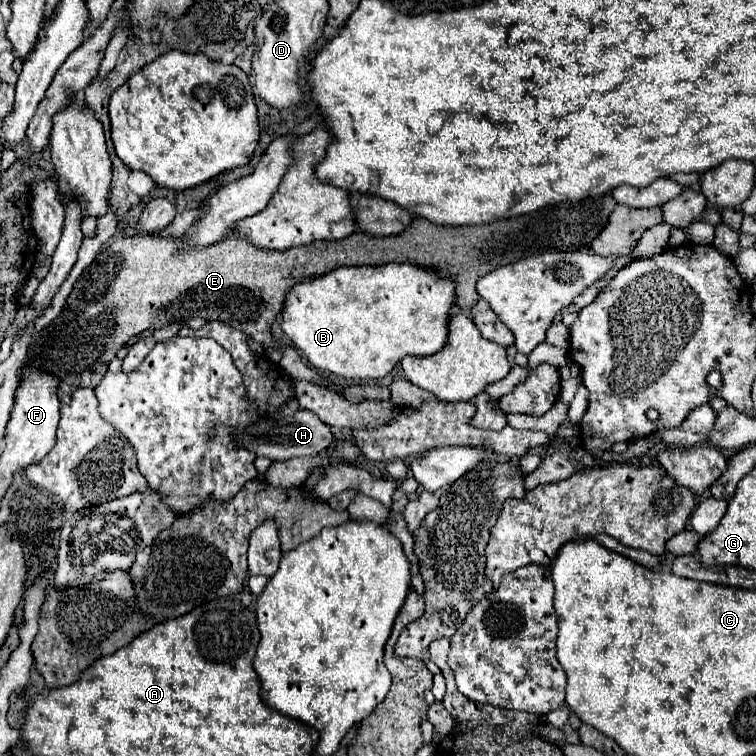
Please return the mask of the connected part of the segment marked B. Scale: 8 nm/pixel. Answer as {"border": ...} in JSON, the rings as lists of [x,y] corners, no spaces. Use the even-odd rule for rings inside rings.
{"border":[[[415,264],[341,266],[325,276],[299,282],[289,290],[281,328],[317,370],[353,380],[381,380],[401,358],[431,356],[445,346],[455,304],[455,282],[439,276],[439,272]]]}

